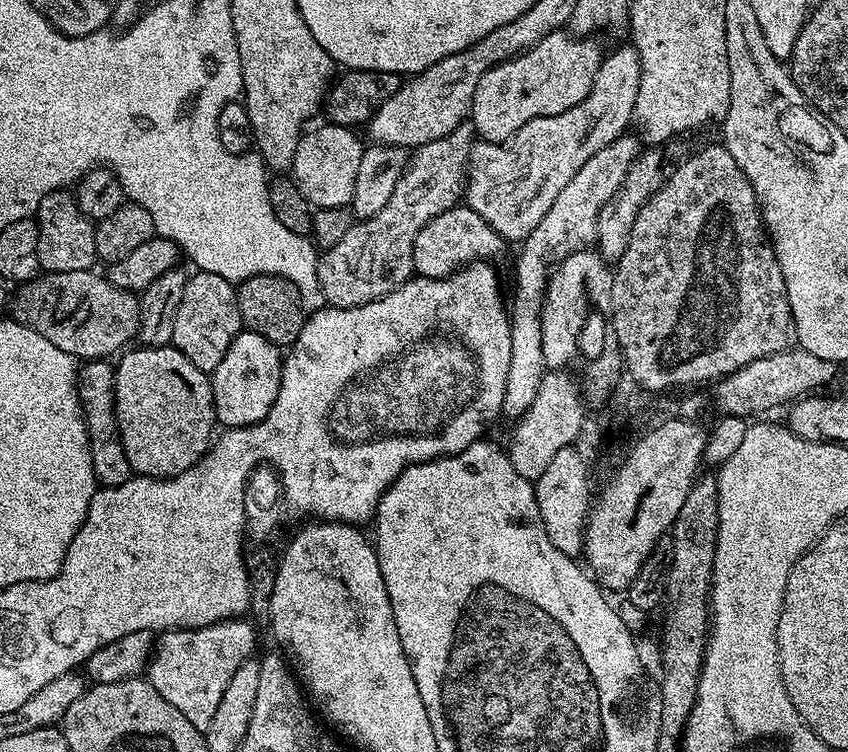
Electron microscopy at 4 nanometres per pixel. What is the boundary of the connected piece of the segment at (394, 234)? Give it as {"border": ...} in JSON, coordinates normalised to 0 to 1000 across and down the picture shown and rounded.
{"border":[[[548,162],[531,173],[531,178],[526,178],[524,184],[512,184],[512,189],[502,189],[498,195],[489,198],[474,237],[469,237],[469,247],[465,247],[465,258],[460,258],[460,269],[455,269],[455,274],[450,274],[450,279],[446,279],[446,285],[441,285],[434,293],[416,297],[415,303],[408,306],[408,313],[395,327],[383,330],[376,336],[373,363],[383,400],[390,408],[416,410],[432,402],[441,402],[487,371],[488,316],[493,314],[493,306],[498,306],[498,301],[507,295],[507,290],[517,290],[517,285],[544,270],[558,190],[555,164]]]}

